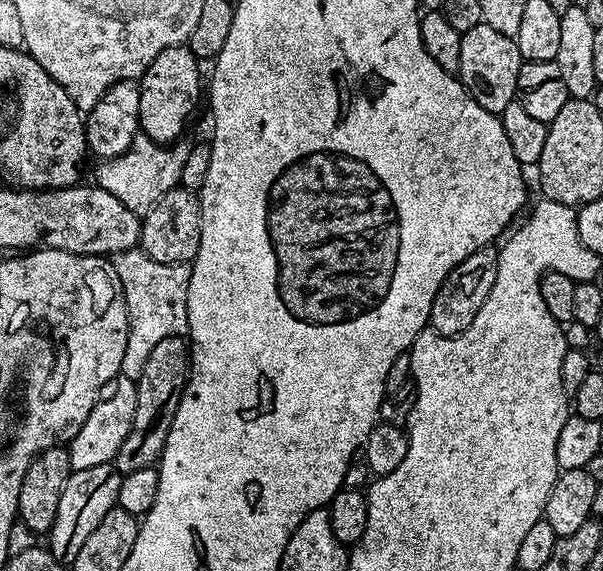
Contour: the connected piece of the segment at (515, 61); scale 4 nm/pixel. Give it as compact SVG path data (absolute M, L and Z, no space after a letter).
M482 23L461 34L459 80L475 103L487 111L499 115L518 96L517 80L522 64L516 40L503 35L503 31L495 31L495 27Z

